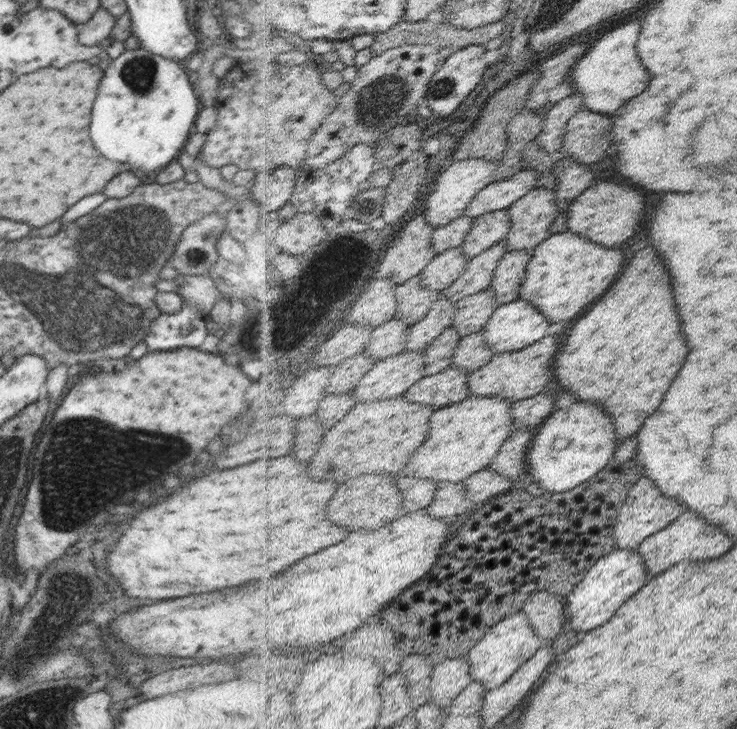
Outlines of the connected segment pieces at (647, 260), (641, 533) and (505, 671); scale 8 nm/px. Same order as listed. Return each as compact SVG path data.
M652 246L636 254L613 286L586 315L580 317L572 332L567 333L566 342L555 362L555 376L563 388L572 390L580 400L602 404L610 412L621 444L639 434L646 420L662 406L670 386L686 364L690 348L682 332L682 314L676 304L670 270L662 260L658 260Z
M644 476L635 484L631 495L622 507L619 523L615 530L615 539L618 548L629 548L639 550L641 544L650 539L652 535L668 528L675 520L678 520L689 508L677 498L668 498L655 480Z
M524 608L512 616L508 616L495 628L487 632L487 635L474 647L468 654L472 667L472 676L485 684L487 690L494 690L504 686L531 658L534 658L538 651L543 647L544 642L532 627L529 614Z

